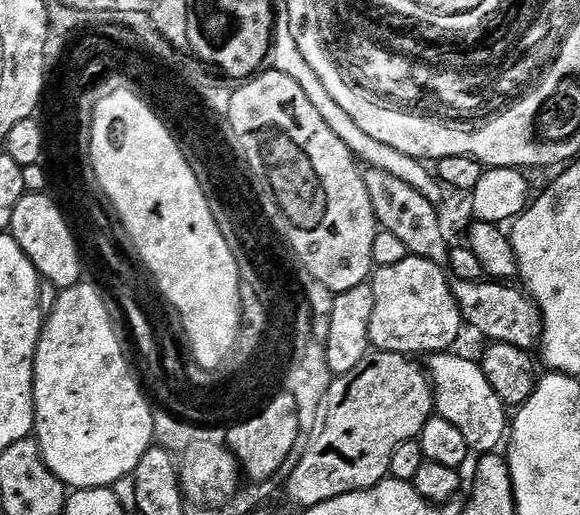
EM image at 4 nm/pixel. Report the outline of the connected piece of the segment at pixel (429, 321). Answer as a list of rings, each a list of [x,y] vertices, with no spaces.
[[[407,256],[393,267],[378,267],[369,284],[373,291],[373,319],[369,319],[369,339],[380,353],[430,355],[446,353],[465,329],[457,299],[444,266],[429,259]]]

